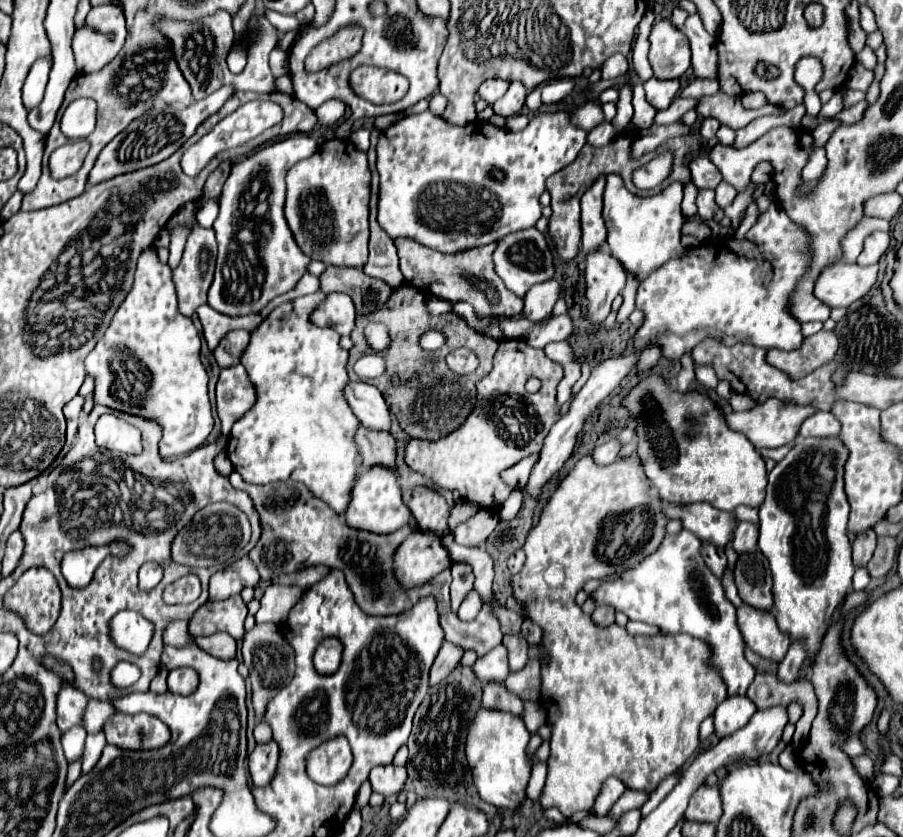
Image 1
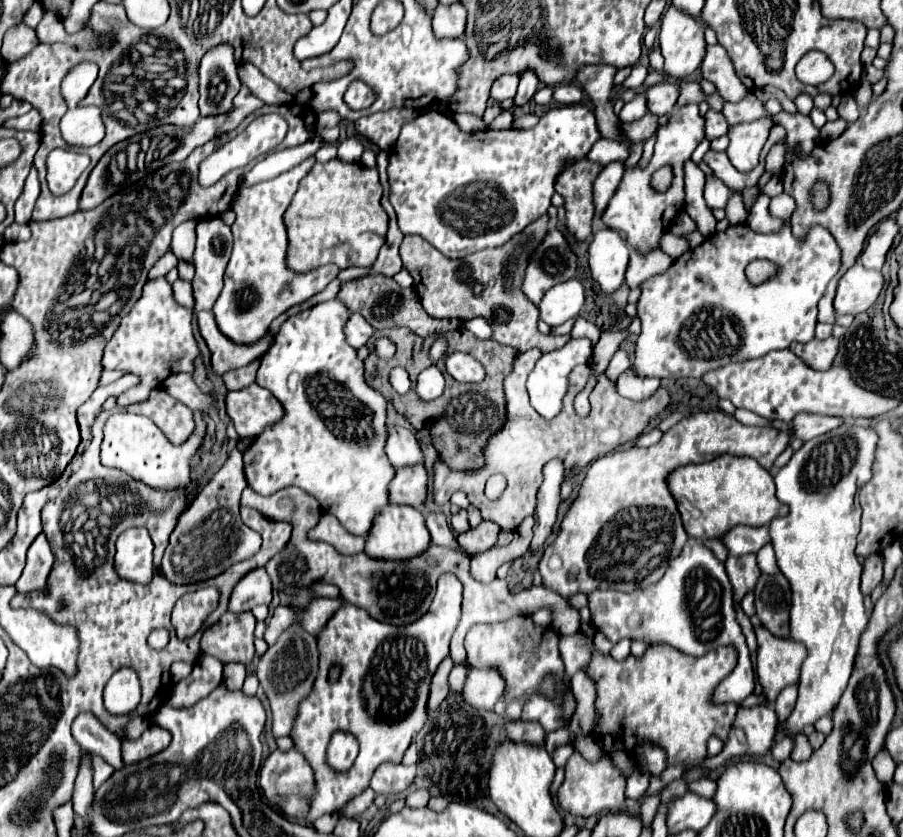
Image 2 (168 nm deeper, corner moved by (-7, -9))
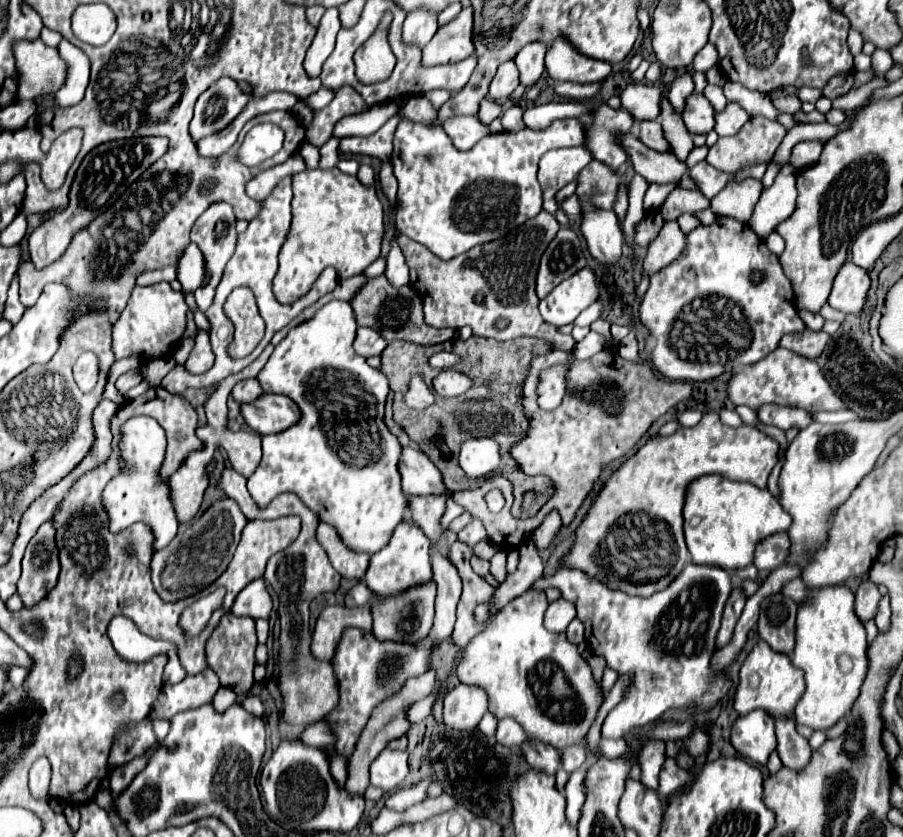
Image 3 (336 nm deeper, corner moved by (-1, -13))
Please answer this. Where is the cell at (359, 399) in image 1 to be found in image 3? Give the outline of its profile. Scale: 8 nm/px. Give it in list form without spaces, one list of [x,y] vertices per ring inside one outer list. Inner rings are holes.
[[[402,447],[398,471],[402,477],[402,491],[406,495],[444,495],[446,491],[438,467],[420,449]]]

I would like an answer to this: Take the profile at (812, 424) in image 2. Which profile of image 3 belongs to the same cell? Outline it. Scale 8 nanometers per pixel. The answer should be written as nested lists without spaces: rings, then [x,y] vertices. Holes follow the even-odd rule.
[[[762,407],[762,411],[758,411],[758,419],[764,425],[774,425],[784,431],[788,431],[788,429],[802,431],[814,423],[814,419],[808,411],[790,409],[790,407]]]

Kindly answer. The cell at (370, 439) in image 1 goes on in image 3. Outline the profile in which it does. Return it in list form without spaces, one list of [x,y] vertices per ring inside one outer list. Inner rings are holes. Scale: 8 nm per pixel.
[[[410,495],[408,497],[408,511],[412,521],[432,539],[440,539],[442,529],[438,525],[444,513],[446,497],[444,495]]]

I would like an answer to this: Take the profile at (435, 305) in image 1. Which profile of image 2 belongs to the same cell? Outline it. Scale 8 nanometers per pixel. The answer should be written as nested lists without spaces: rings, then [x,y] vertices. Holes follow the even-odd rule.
[[[366,275],[354,281],[346,281],[338,293],[338,299],[352,311],[364,315],[364,319],[374,327],[374,329],[396,329],[396,327],[408,327],[412,333],[420,337],[430,337],[430,335],[442,335],[448,331],[454,331],[462,325],[460,319],[434,319],[430,317],[422,303],[420,297],[412,287],[404,289],[400,287],[392,277],[386,275]]]

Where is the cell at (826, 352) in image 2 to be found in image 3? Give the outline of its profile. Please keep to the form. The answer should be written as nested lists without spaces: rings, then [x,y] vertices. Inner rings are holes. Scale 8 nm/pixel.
[[[806,329],[806,331],[798,333],[798,335],[784,335],[782,341],[780,341],[780,347],[786,347],[786,349],[790,349],[790,351],[802,355],[802,357],[816,359],[816,357],[820,357],[820,353],[824,351],[828,339],[830,339],[830,337],[828,337],[828,333],[824,333],[824,331],[814,333],[814,331]]]

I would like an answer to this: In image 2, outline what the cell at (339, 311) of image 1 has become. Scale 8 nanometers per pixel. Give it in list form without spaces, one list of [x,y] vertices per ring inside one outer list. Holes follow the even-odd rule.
[[[352,313],[348,323],[346,323],[346,341],[354,347],[354,349],[360,349],[362,345],[368,343],[368,339],[374,335],[374,327],[360,315]]]

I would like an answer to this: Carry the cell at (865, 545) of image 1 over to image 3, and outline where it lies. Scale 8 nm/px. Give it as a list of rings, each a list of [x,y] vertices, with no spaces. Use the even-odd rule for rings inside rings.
[[[870,579],[862,581],[856,591],[856,615],[860,621],[872,619],[876,615],[878,599],[880,599],[880,593],[878,593],[876,583],[872,583]]]

